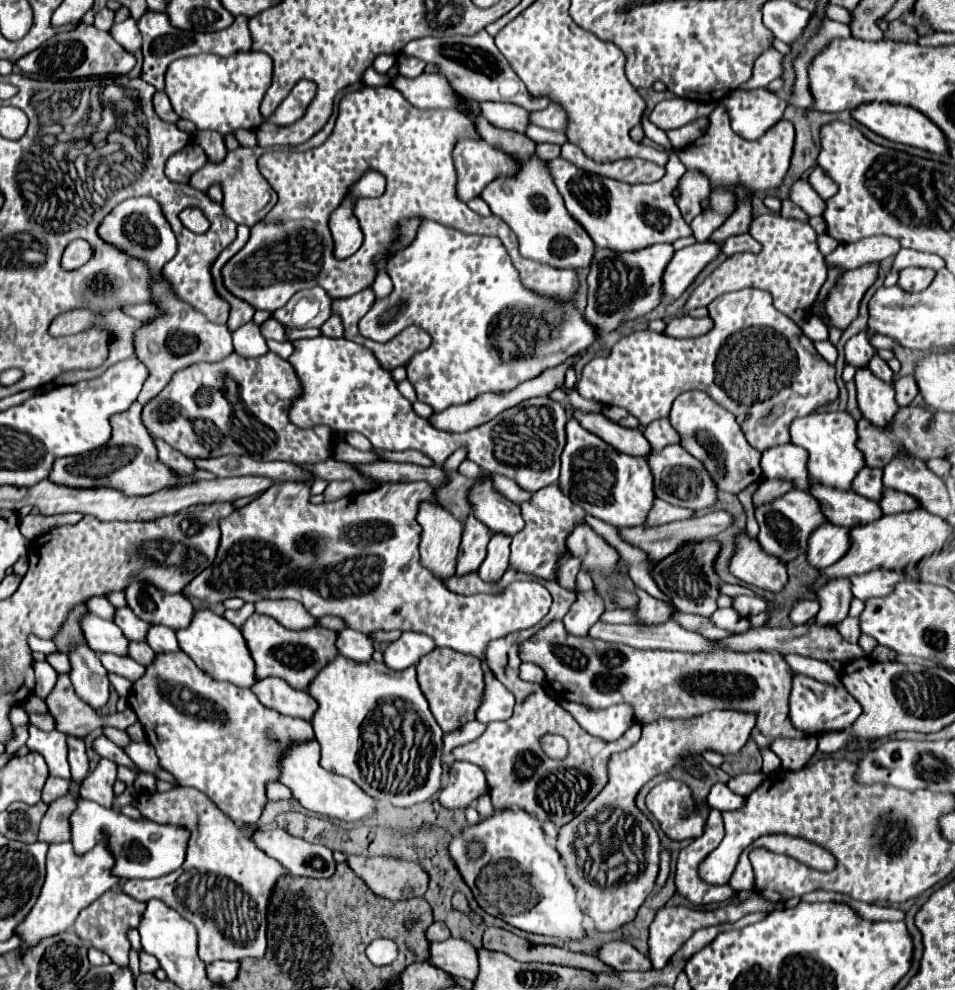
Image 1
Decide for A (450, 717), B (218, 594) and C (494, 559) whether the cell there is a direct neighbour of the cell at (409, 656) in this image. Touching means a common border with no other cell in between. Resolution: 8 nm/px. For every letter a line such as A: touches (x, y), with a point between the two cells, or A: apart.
A: touches (424, 655)
B: touches (422, 633)
C: apart

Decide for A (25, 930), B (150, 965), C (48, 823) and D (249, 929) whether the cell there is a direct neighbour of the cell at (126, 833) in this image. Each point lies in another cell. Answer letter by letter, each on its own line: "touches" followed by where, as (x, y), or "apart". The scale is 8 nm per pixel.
A: touches (94, 847)
B: apart
C: touches (69, 819)
D: touches (185, 849)

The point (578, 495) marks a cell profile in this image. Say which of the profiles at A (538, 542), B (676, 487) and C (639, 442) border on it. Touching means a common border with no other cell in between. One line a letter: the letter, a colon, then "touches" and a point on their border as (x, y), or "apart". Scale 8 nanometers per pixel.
A: touches (570, 498)
B: touches (653, 477)
C: touches (606, 441)

